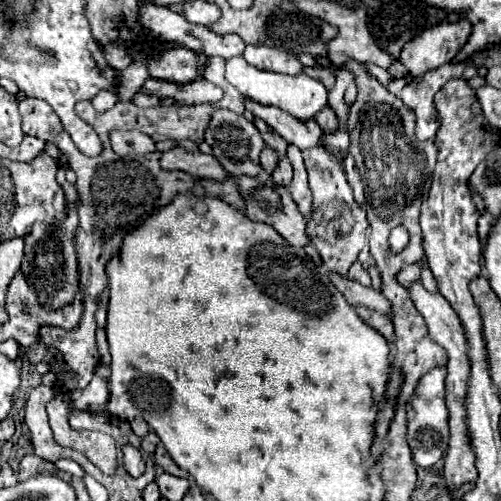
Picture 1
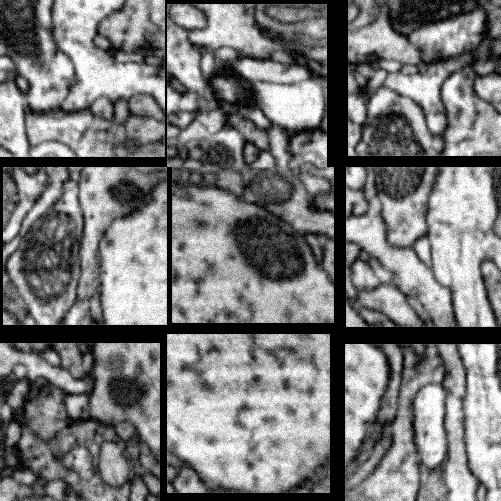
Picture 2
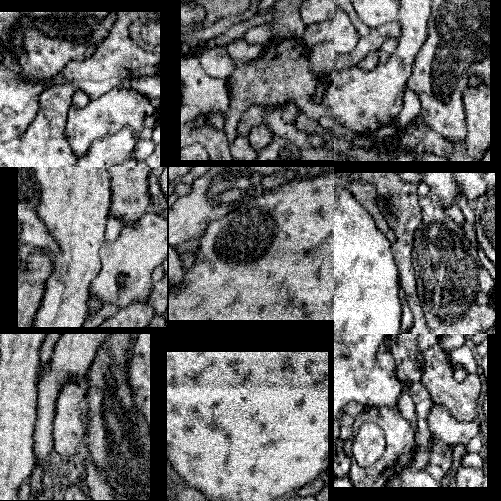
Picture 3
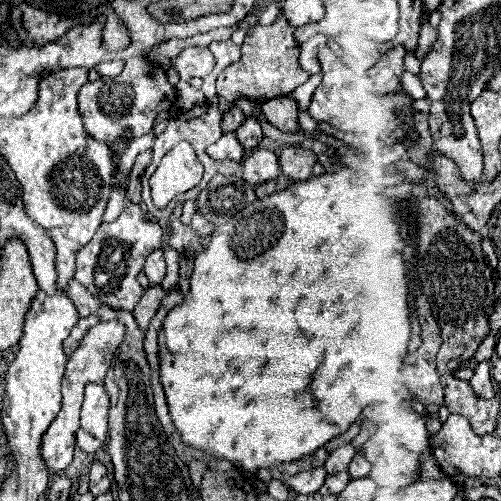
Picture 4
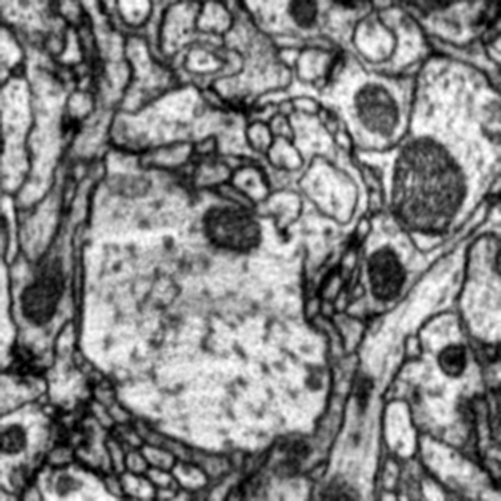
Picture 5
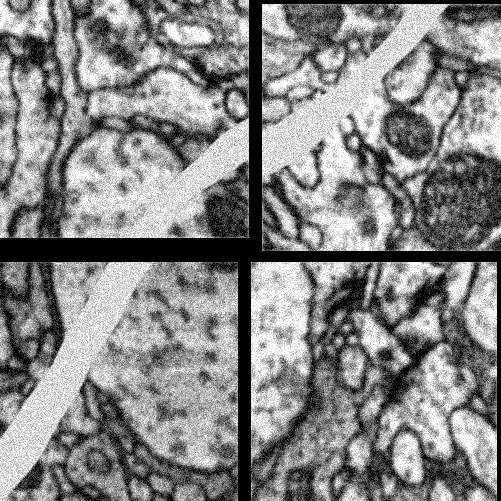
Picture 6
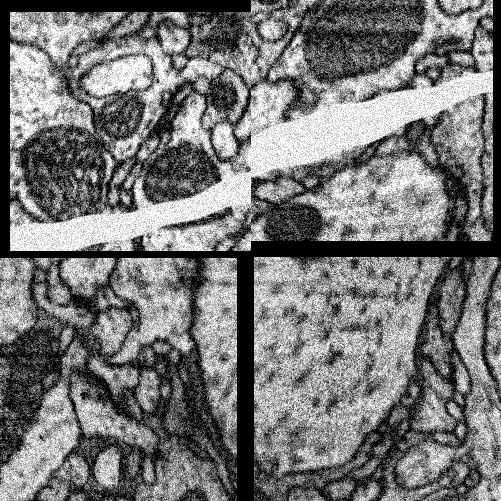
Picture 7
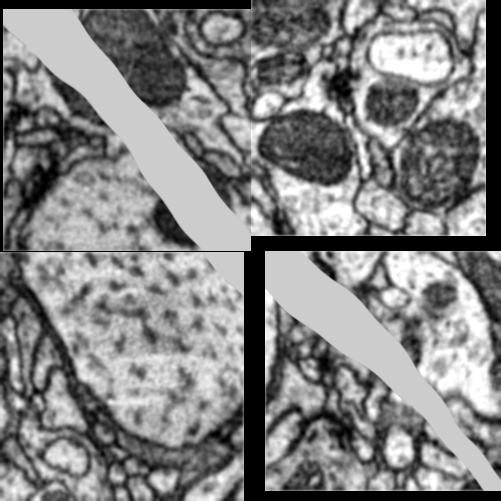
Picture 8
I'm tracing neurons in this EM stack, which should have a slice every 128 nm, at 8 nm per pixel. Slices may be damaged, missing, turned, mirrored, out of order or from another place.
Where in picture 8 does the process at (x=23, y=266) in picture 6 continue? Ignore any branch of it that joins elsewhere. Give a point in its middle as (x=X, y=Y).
(x=30, y=326)

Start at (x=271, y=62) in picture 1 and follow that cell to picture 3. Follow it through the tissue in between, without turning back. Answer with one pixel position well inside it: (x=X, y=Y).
(x=216, y=62)

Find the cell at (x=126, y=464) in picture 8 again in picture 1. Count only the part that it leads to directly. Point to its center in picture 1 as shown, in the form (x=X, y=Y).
(x=173, y=489)

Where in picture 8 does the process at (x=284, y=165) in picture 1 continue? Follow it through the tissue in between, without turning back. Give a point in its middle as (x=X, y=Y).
(x=266, y=106)

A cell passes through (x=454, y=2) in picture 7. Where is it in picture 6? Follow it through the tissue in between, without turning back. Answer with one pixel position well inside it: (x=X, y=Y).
(x=22, y=2)

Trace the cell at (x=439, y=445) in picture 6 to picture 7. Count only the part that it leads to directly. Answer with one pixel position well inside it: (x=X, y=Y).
(x=98, y=415)

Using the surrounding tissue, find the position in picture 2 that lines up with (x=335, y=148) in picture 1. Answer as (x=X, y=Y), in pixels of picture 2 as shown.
(x=321, y=146)

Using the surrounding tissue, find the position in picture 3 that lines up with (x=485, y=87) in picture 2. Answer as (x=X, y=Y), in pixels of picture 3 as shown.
(x=21, y=111)

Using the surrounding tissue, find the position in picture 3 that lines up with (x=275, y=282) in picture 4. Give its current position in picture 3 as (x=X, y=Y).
(x=276, y=276)

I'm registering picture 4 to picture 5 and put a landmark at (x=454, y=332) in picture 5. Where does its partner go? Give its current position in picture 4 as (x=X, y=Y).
(x=44, y=324)

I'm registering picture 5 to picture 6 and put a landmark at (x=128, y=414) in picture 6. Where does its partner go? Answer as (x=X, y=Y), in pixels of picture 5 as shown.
(x=118, y=386)

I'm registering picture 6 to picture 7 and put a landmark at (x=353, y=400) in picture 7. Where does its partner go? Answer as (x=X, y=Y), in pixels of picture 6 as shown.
(x=155, y=402)

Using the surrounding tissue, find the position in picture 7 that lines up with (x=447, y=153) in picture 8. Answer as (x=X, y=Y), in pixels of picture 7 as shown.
(x=53, y=156)

